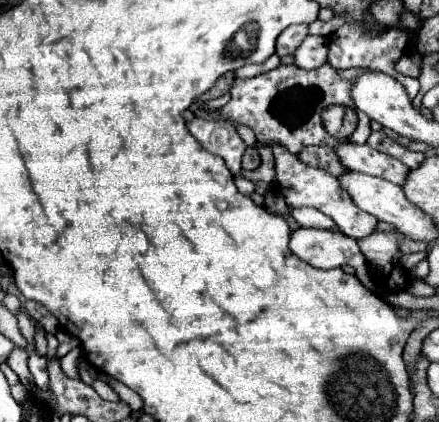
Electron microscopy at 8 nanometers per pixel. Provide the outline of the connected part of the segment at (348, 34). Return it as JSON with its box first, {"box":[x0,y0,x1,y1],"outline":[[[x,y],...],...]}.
{"box":[329,22,419,100],"outline":[[[345,22],[337,32],[333,32],[329,36],[329,64],[333,68],[371,68],[371,70],[381,70],[389,76],[393,76],[397,82],[403,84],[403,88],[407,90],[409,98],[413,100],[417,90],[419,90],[419,82],[415,78],[407,78],[403,74],[399,74],[395,70],[395,62],[403,56],[403,52],[407,50],[407,44],[411,40],[411,34],[403,28],[383,28],[383,32],[379,34],[367,34],[365,28],[357,22]]]}

